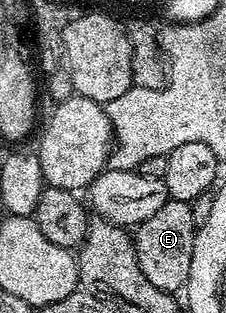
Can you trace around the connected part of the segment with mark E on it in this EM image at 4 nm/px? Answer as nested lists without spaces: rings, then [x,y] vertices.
[[[167,200],[161,211],[145,219],[145,223],[134,226],[133,240],[137,251],[137,263],[145,279],[161,291],[178,294],[189,279],[189,263],[193,263],[193,243],[197,226],[190,204],[185,201]]]

